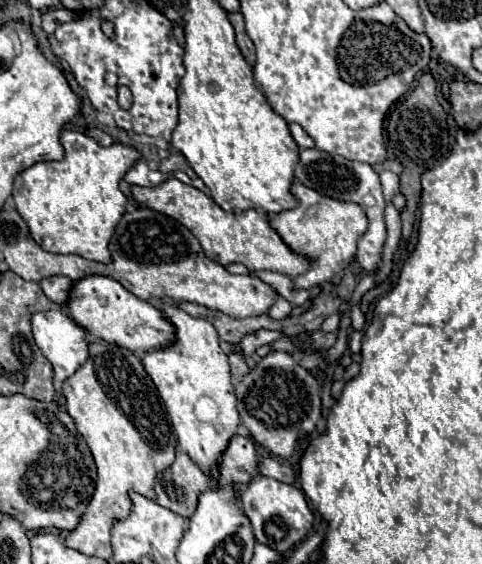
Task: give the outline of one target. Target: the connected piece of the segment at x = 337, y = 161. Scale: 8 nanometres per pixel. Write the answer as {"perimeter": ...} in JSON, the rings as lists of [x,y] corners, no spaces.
{"perimeter":[[[300,149],[300,161],[296,165],[294,175],[302,185],[318,191],[320,195],[326,195],[326,197],[332,197],[344,203],[358,203],[364,209],[368,217],[368,231],[358,241],[356,261],[366,271],[376,271],[380,257],[382,257],[382,245],[386,241],[386,225],[384,225],[386,201],[382,197],[382,185],[380,185],[378,173],[368,163],[348,161],[340,155],[328,155],[318,149]]]}

